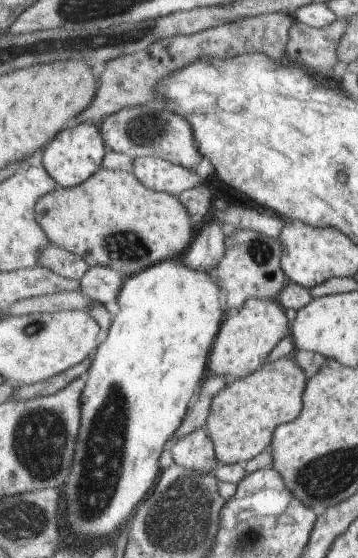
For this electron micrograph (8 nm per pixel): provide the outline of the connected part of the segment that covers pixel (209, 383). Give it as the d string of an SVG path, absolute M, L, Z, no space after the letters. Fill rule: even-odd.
M219 376L207 378L207 380L203 382L203 386L197 390L197 396L195 396L195 400L193 400L193 404L191 404L191 410L189 410L189 414L185 416L185 422L183 422L183 426L181 426L181 430L177 432L175 438L181 438L181 436L185 436L185 434L191 434L191 432L197 430L197 428L207 426L209 414L211 414L211 410L213 410L213 400L215 400L217 394L221 394L221 390L225 390L227 386L229 386L229 382L227 382L225 378L219 378Z

